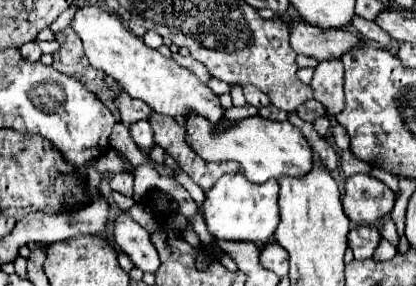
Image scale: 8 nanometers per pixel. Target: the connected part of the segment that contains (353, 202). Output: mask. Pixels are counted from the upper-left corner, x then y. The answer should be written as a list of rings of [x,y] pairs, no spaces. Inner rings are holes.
[[[352,175],[344,185],[344,213],[352,223],[372,225],[394,207],[396,193],[370,175]]]

